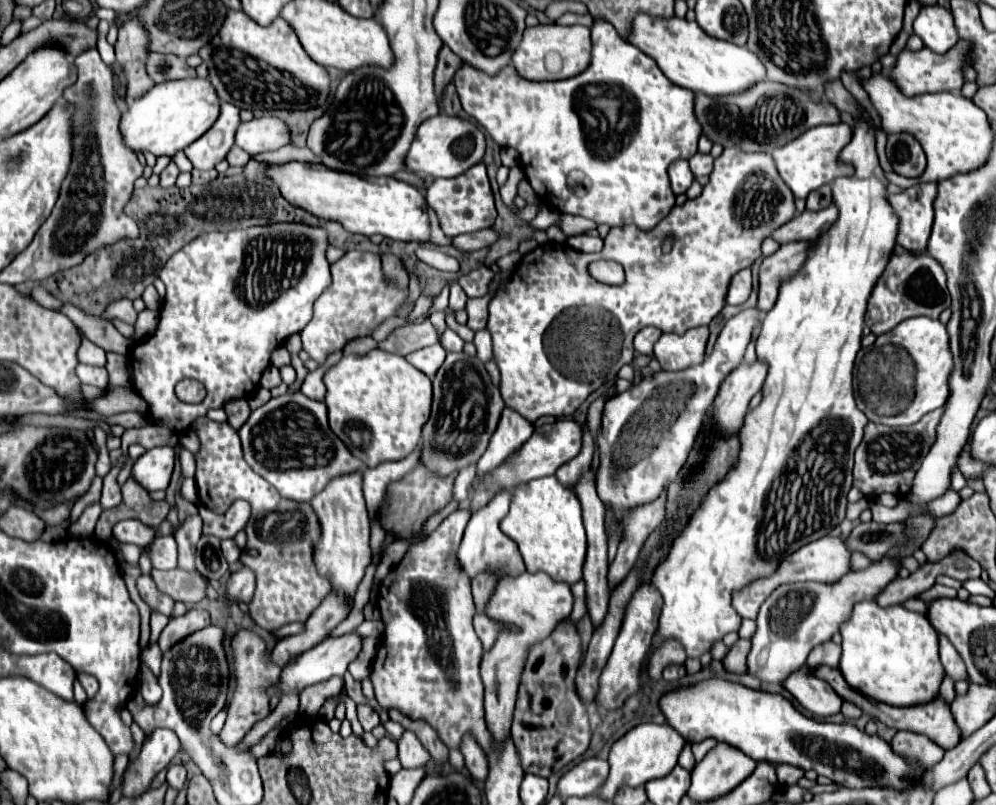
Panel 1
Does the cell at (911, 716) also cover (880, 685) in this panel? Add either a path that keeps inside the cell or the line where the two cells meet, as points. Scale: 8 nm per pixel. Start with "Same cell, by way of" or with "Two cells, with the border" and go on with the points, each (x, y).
Two cells, with the border (853, 687), (856, 691), (861, 691), (872, 699), (883, 701), (896, 707), (919, 705), (928, 703), (928, 701), (933, 699)

